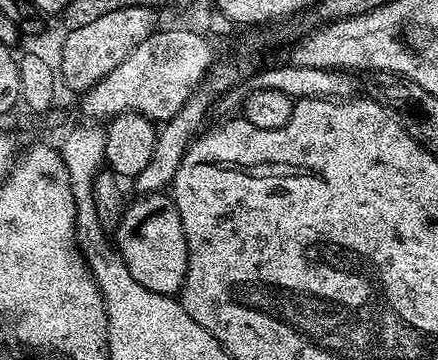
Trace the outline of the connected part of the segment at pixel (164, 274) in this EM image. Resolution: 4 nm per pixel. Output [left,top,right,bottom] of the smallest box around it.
[116,194,188,297]

